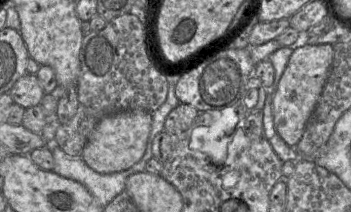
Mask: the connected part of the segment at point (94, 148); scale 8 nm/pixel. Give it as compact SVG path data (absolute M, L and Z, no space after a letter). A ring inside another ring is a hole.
M142 110L123 111L104 117L88 139L81 158L91 169L101 174L127 170L143 157L151 125L152 114Z

